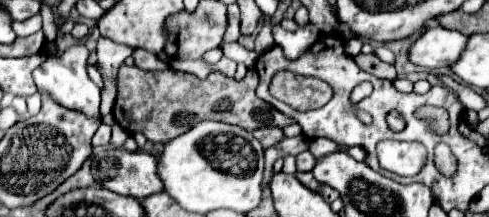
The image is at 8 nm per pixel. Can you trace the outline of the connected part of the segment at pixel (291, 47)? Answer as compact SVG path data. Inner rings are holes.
M280 22L274 24L272 34L274 34L276 44L280 44L280 46L284 48L284 56L290 58L290 60L294 60L294 58L298 58L300 54L304 54L304 52L318 40L318 36L320 36L318 28L314 28L312 24L308 24L308 26L302 28L302 30L291 32L284 30Z

